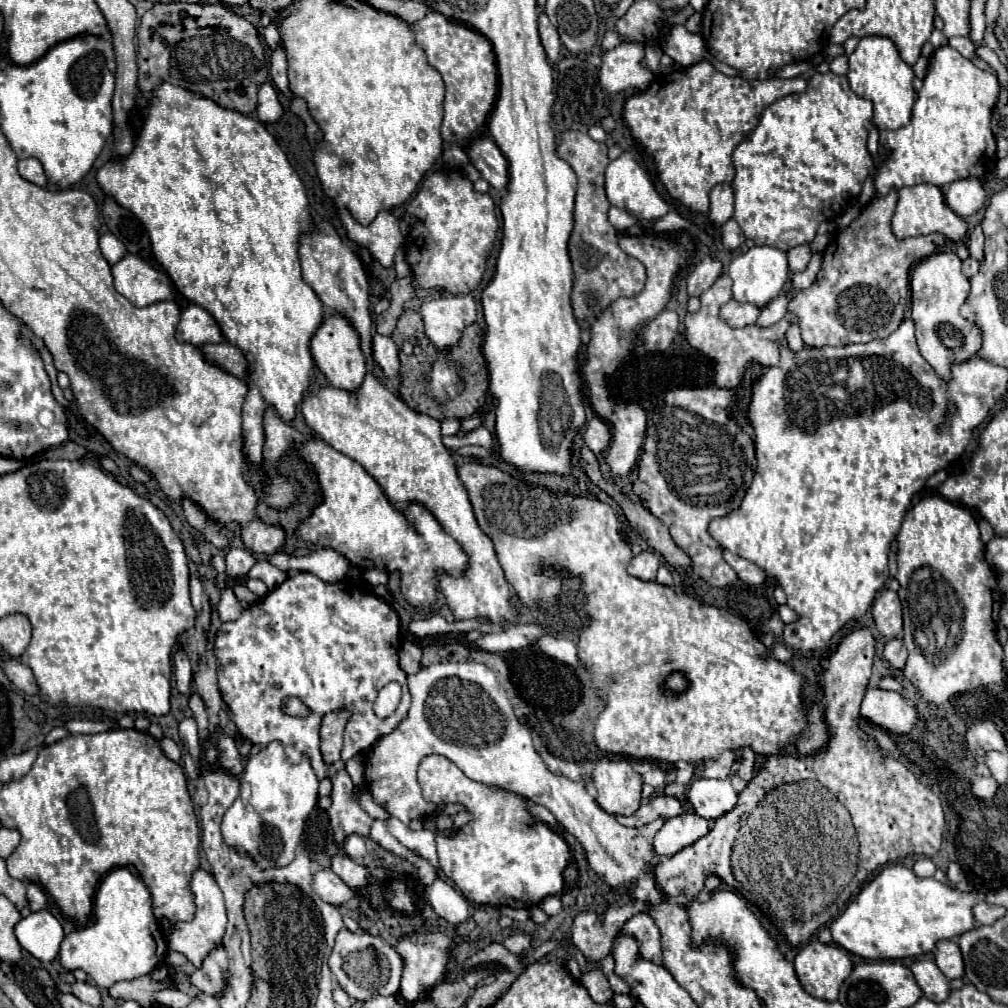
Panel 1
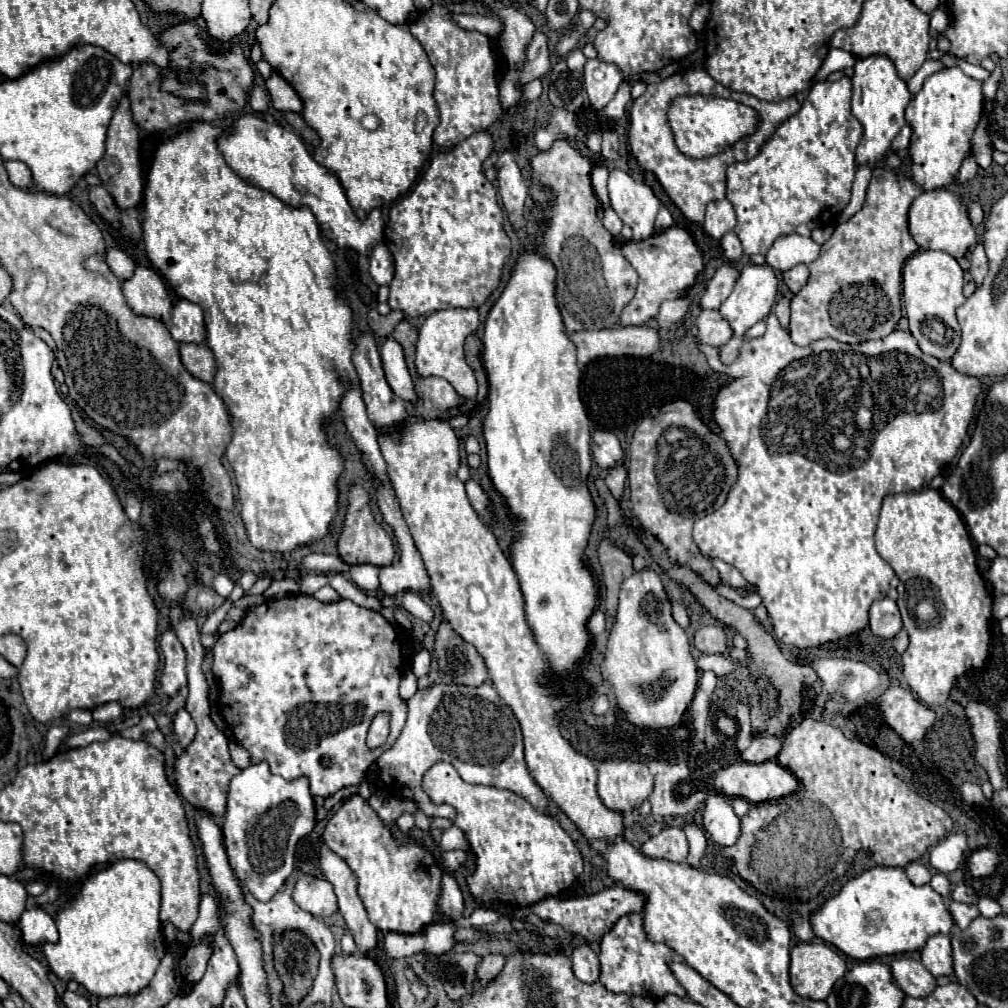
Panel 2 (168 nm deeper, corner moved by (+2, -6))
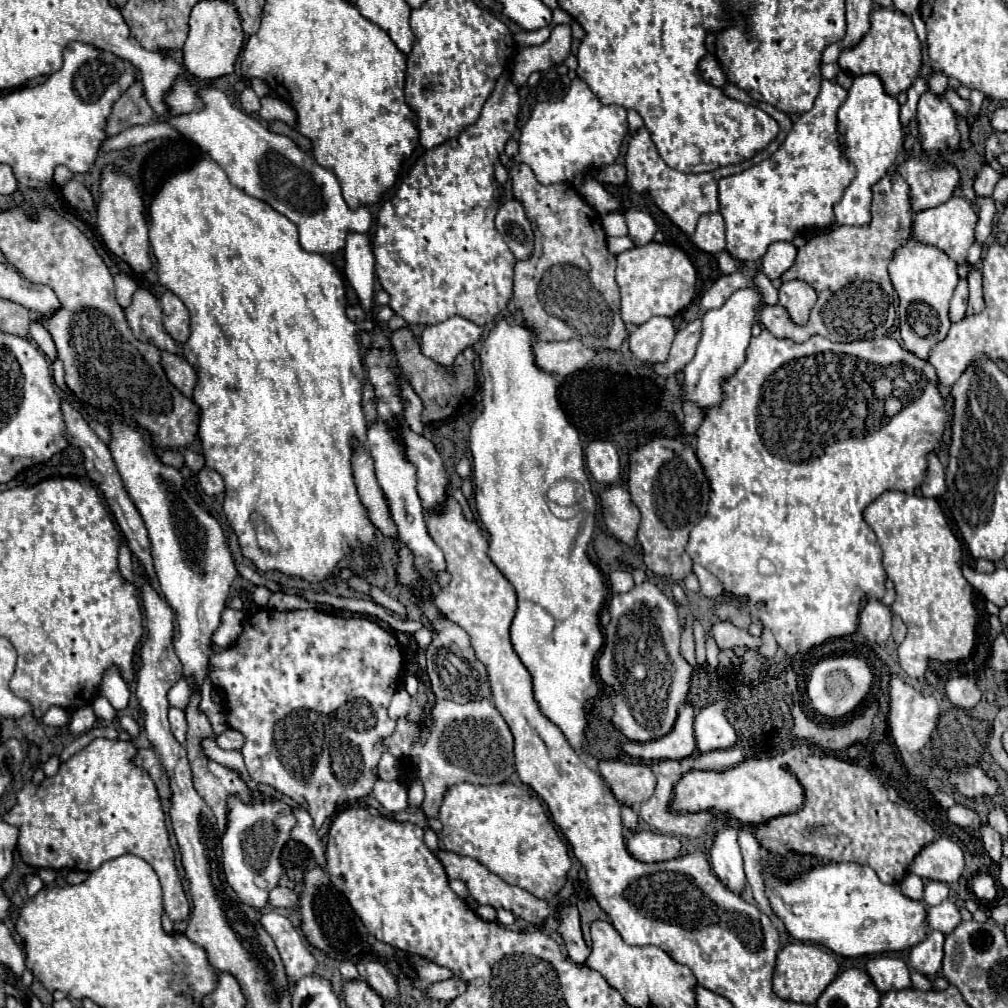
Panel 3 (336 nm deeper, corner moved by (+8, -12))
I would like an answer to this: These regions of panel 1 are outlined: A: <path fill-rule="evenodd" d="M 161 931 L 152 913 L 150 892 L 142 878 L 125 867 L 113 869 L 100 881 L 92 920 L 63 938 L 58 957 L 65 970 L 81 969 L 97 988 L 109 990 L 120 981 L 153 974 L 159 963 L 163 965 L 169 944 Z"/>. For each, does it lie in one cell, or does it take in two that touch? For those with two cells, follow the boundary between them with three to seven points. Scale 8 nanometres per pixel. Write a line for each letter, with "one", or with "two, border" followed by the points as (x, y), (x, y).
A: one

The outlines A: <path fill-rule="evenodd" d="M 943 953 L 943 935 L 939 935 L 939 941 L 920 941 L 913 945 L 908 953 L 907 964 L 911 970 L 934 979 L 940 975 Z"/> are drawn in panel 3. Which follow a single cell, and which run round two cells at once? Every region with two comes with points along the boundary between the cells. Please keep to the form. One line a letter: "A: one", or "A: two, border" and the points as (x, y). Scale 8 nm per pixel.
A: one

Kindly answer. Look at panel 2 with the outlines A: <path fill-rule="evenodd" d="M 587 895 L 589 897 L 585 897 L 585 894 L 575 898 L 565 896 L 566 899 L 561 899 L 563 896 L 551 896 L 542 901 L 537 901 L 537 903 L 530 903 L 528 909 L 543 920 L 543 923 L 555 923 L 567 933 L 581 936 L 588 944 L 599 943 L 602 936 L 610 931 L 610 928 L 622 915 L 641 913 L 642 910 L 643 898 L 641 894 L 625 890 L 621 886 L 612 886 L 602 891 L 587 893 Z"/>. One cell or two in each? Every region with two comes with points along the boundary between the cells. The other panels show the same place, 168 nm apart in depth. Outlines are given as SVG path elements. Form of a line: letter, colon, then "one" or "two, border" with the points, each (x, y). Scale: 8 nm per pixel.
A: one

